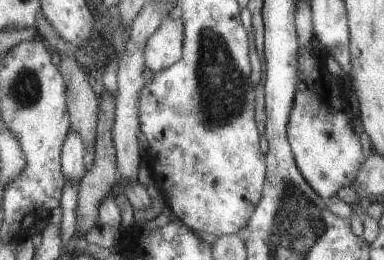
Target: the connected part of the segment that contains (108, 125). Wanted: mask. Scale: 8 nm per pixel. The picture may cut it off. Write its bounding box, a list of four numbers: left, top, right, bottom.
[75,92,116,236]

